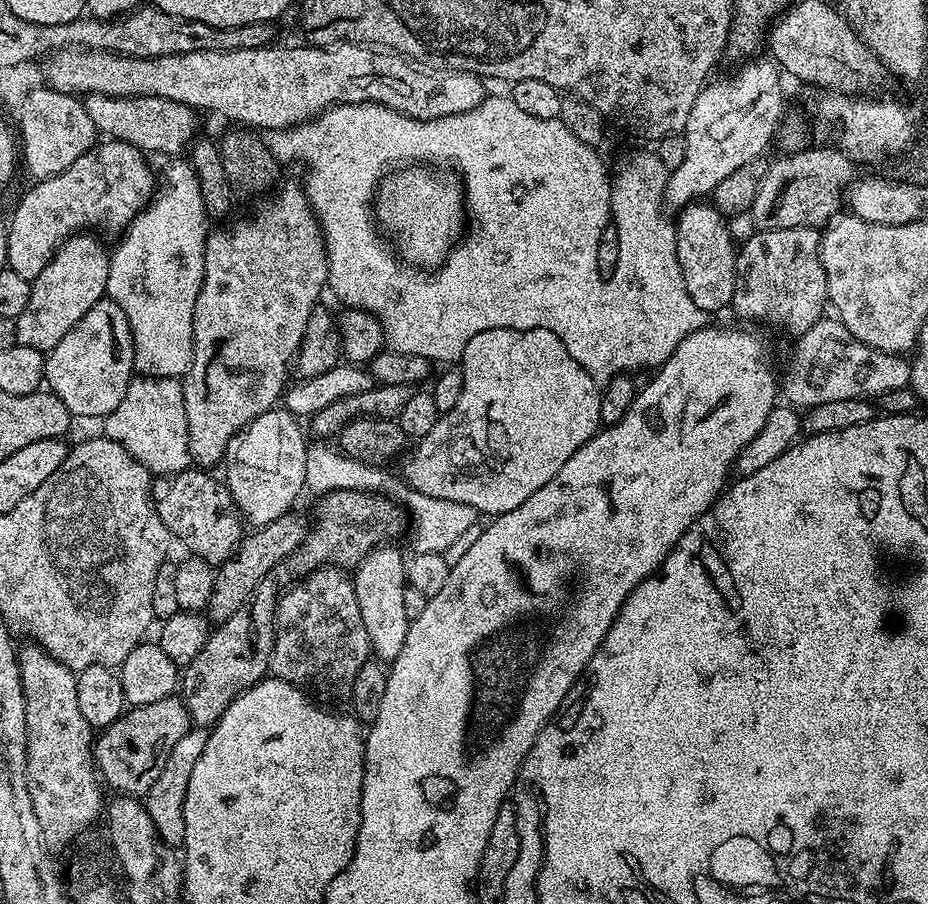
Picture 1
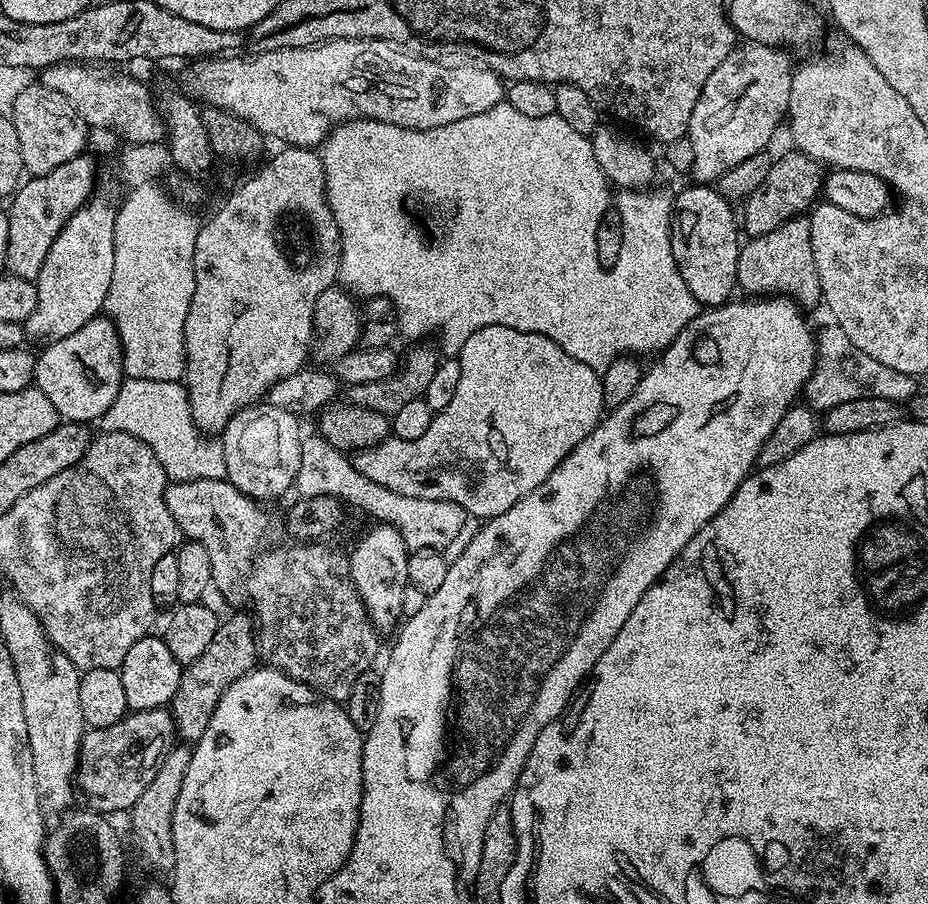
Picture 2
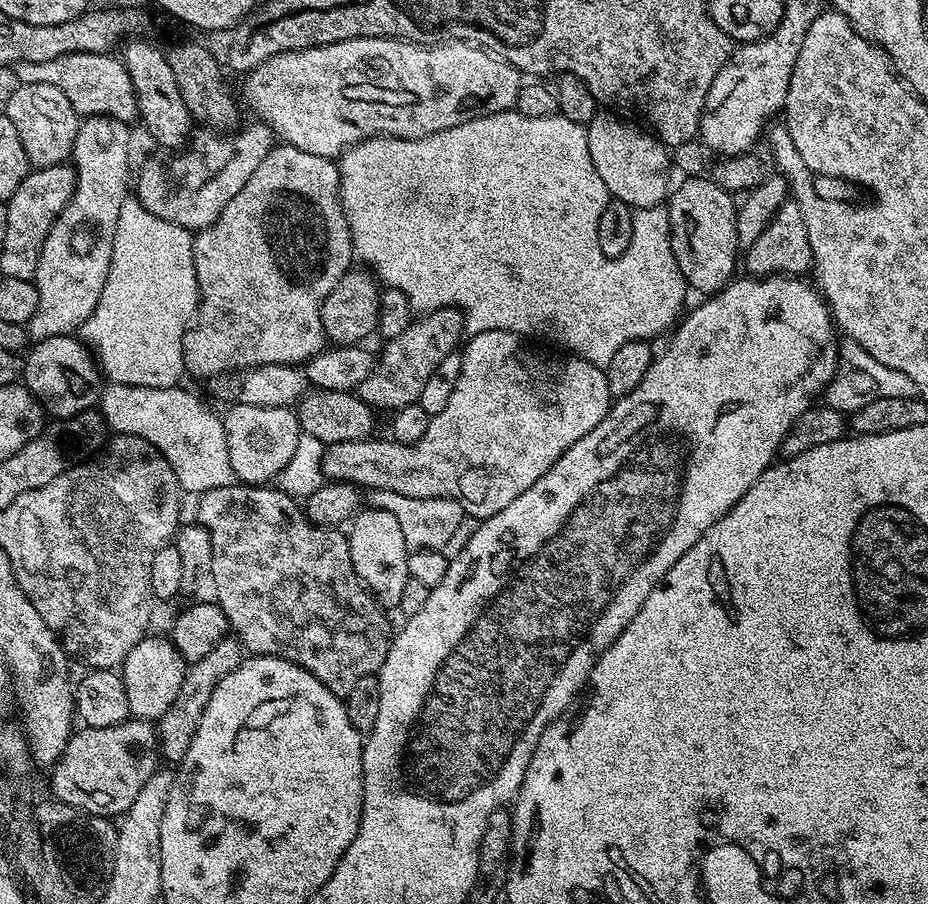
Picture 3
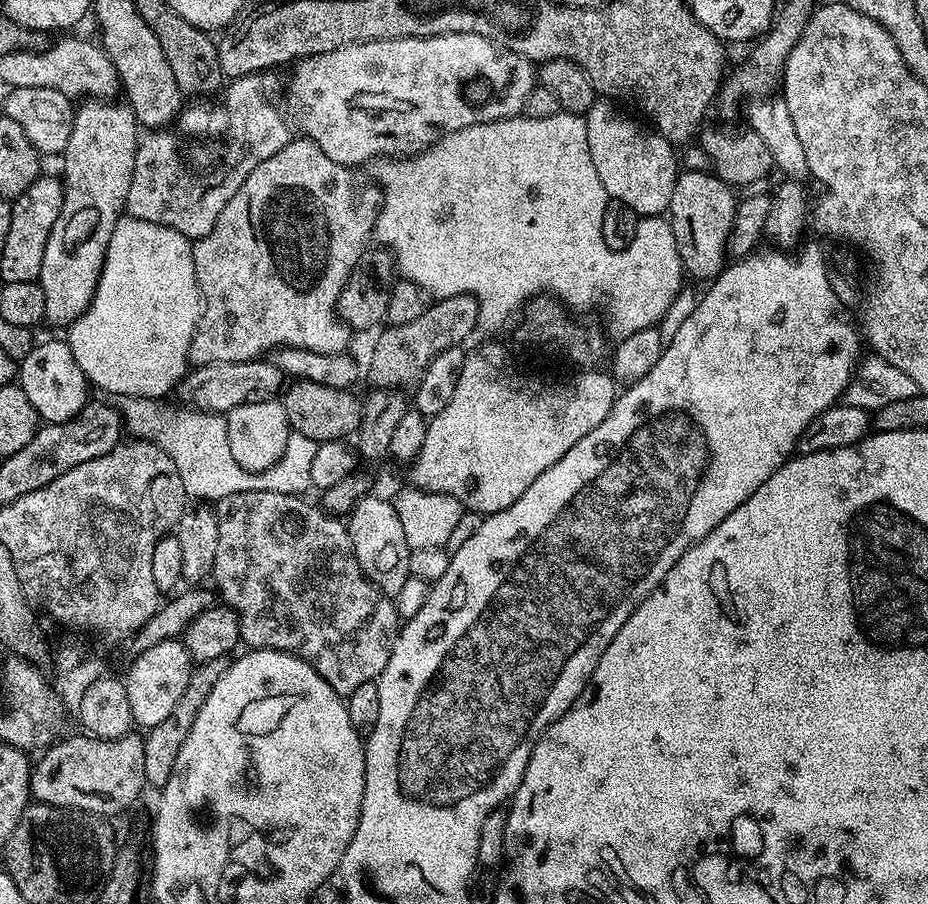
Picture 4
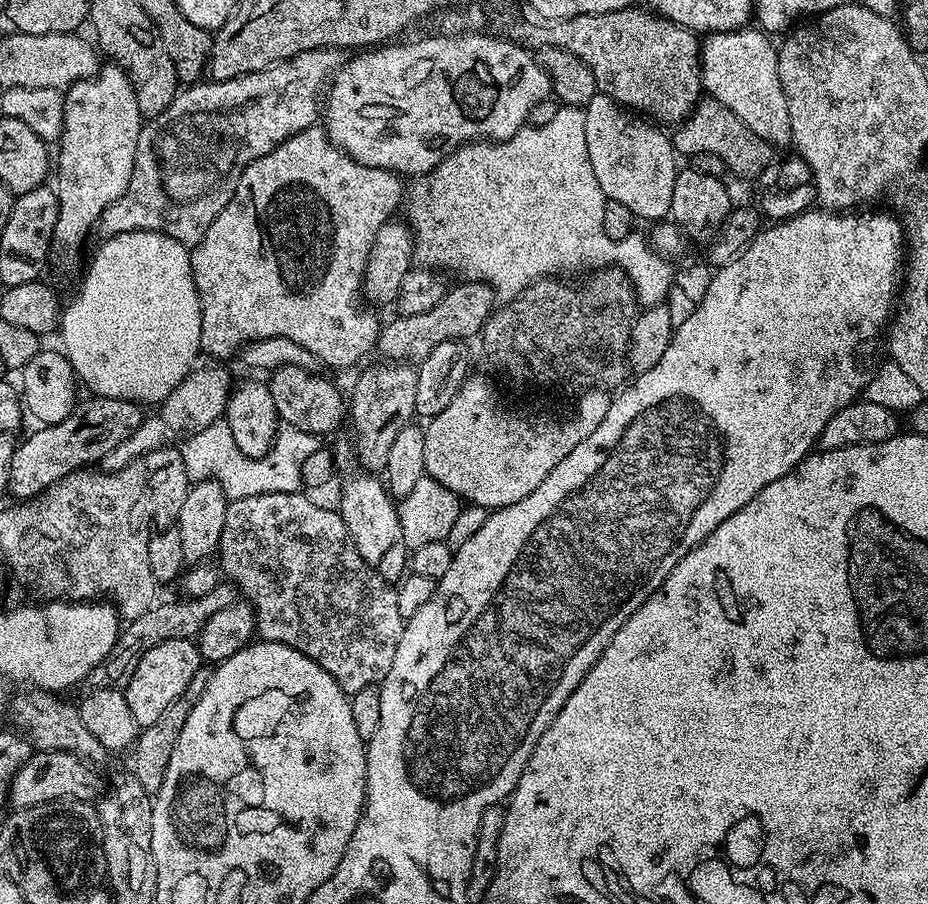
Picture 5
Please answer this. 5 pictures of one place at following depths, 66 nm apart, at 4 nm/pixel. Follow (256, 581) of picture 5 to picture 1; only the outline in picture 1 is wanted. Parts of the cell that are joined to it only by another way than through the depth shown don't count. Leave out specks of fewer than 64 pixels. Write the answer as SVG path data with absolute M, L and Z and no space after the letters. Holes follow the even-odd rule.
M191 466L172 475L157 475L152 482L152 504L169 533L175 539L177 536L191 555L219 566L237 551L246 528L227 484L223 479L215 480L208 472L211 471ZM325 566L307 573L303 580L304 584L294 585L292 592L286 593L276 604L274 620L277 625L284 624L284 628L275 629L268 671L275 679L294 684L301 690L313 688L328 696L351 693L358 670L362 670L362 666L370 658L372 643L366 634L366 626L362 626L362 610L358 606L349 573L335 566Z

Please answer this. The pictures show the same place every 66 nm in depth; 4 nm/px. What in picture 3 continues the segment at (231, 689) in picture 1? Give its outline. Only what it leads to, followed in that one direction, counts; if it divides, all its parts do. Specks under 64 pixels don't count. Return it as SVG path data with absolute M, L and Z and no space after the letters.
M226 638L206 654L206 658L198 658L198 662L187 665L182 678L182 690L178 690L178 698L174 698L174 706L166 710L158 721L160 737L160 755L165 761L178 762L190 750L190 742L194 742L194 734L198 730L198 722L202 722L202 714L222 678L233 672L242 662L242 645L239 639Z

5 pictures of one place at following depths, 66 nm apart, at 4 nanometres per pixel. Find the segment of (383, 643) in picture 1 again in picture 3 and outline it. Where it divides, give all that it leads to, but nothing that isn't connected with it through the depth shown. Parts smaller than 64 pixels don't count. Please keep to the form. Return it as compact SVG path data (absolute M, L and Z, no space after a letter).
M368 506L356 513L346 535L350 546L350 562L354 562L357 578L368 587L381 608L395 609L409 578L409 550L402 538L402 526L398 526L394 514Z

